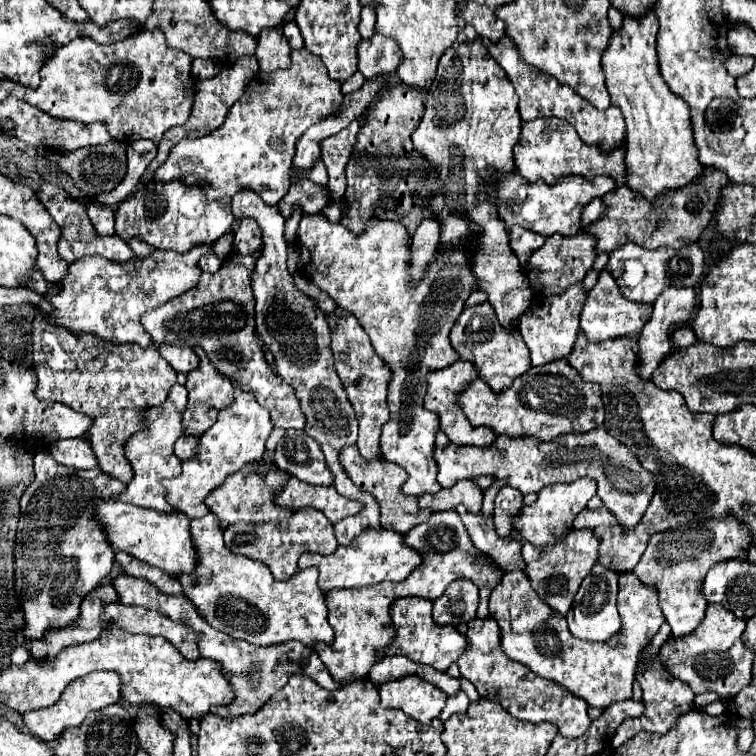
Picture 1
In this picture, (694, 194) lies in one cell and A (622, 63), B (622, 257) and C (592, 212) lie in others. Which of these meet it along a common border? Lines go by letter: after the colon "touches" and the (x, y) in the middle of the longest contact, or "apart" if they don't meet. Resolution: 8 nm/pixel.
A: touches (664, 193)
B: touches (652, 249)
C: touches (601, 212)

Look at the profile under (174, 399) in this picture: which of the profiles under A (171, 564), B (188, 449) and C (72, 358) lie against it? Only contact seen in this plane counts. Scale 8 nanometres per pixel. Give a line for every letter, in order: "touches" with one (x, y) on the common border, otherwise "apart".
A: touches (143, 507)
B: touches (173, 450)
C: touches (140, 429)

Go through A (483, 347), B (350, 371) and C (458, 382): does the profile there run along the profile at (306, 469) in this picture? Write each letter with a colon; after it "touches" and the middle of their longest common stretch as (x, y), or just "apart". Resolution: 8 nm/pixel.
A: apart
B: apart
C: apart

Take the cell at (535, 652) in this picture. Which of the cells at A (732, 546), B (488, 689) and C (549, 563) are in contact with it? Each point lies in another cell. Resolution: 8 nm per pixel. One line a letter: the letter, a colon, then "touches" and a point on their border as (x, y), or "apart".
A: touches (654, 590)
B: touches (545, 678)
C: touches (538, 597)

